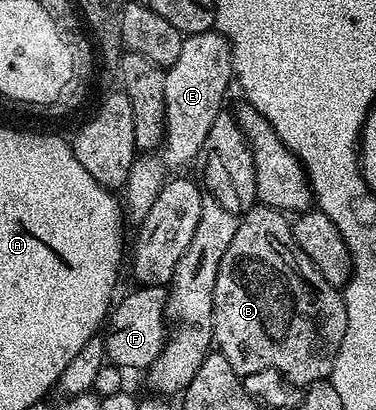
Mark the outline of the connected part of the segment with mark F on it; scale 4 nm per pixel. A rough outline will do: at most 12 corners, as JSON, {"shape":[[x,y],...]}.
{"shape":[[167,290],[114,303],[102,335],[110,365],[146,371],[169,333]]}

